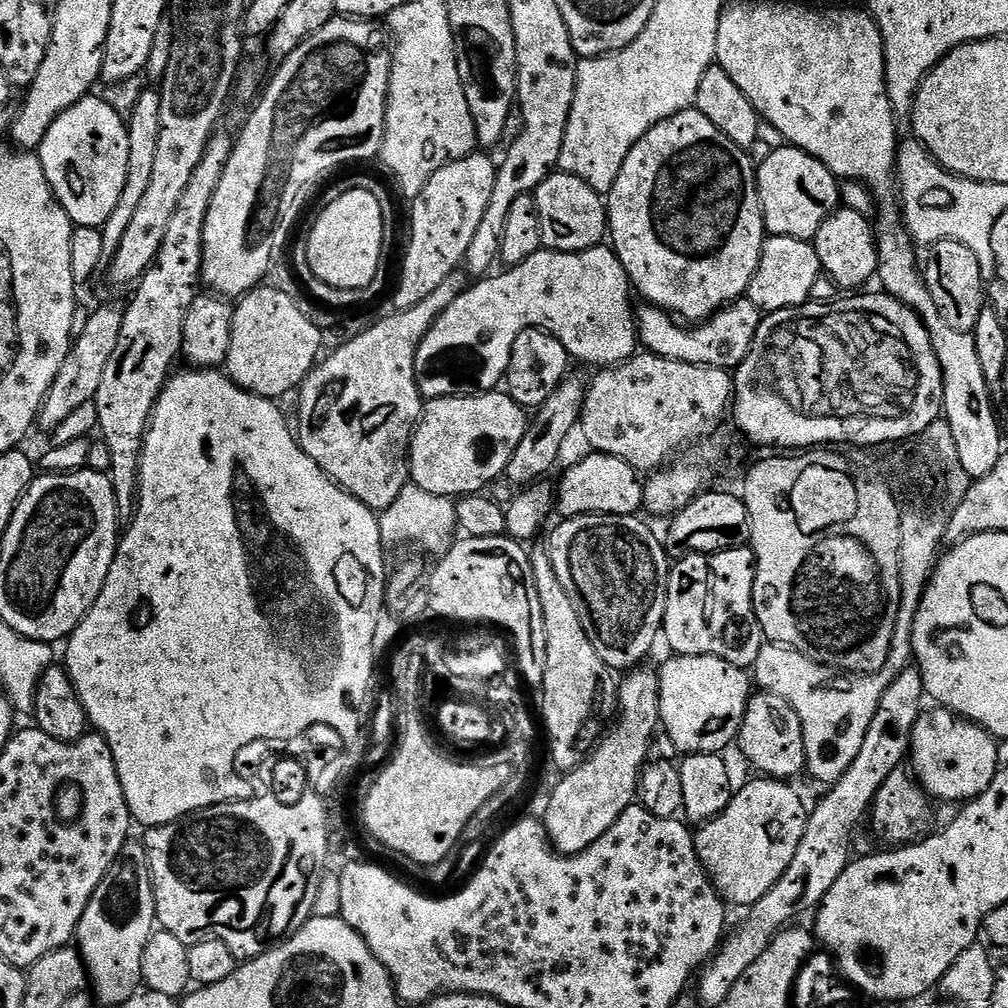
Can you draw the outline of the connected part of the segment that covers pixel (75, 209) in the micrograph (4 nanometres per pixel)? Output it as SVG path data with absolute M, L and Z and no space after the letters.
M89 94L70 110L63 112L46 130L38 149L42 170L50 182L56 200L66 210L73 225L82 228L100 228L110 218L118 198L122 198L122 186L126 186L126 170L130 166L130 138L125 117L118 115L103 98Z

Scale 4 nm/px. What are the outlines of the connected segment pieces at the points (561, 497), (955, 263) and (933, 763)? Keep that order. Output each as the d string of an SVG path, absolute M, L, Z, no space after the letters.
M593 452L577 465L563 469L560 488L555 489L554 504L564 518L573 516L635 516L644 508L641 477L622 458Z
M943 240L931 245L928 256L928 269L923 269L922 275L934 298L934 306L938 306L938 314L946 318L946 326L954 330L972 332L976 329L978 314L986 306L984 288L986 282L982 278L982 270L978 266L978 258L974 258L971 250L966 250L962 242Z
M936 706L933 707L933 709L933 712L928 712L929 710L921 711L918 722L912 731L912 738L910 741L910 764L912 760L912 765L910 765L911 771L914 773L921 789L923 789L933 801L960 800L959 802L967 802L969 800L975 800L976 797L980 796L988 789L990 782L996 777L998 771L998 761L996 759L997 741L984 728L979 728L977 724L973 724L971 720L965 720L964 717L957 716L956 713L948 711L947 708Z

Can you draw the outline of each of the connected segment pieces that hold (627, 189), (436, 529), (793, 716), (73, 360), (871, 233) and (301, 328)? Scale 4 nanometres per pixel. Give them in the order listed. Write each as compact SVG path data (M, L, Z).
M695 106L658 122L658 126L651 128L632 147L630 154L626 154L626 162L622 162L622 170L618 174L618 182L614 182L613 188L606 195L608 232L610 233L610 240L612 236L611 247L622 262L631 287L639 295L641 292L647 303L663 308L665 312L681 321L703 322L709 316L715 316L717 312L727 308L733 300L741 299L747 293L750 282L758 270L762 246L766 239L764 211L760 208L760 195L756 189L756 168L754 167L754 160L752 164L748 155L749 153L745 149L730 142L730 138L726 138L726 134L722 134L722 130L718 130L718 126L714 126L714 122L710 122L710 118L706 118L706 114L699 112Z
M409 482L394 498L389 508L379 513L380 539L385 545L396 548L413 548L416 552L425 552L428 556L439 558L452 549L458 536L456 527L456 505L447 496L430 494L422 486Z
M760 690L749 695L746 714L742 718L740 727L738 745L751 767L765 777L788 782L803 773L800 771L804 768L806 747L802 734L802 722L798 722L798 714L794 706L790 706L786 698L778 698L778 694Z
M104 304L84 324L84 329L75 333L72 348L66 354L66 362L62 362L62 370L58 370L58 378L54 378L54 386L46 394L40 407L38 428L44 434L50 434L59 423L71 414L77 406L95 400L98 386L102 383L102 373L114 355L118 343L118 334L122 334L124 308L116 304Z
M841 206L818 226L814 241L823 275L831 278L837 289L860 290L868 279L877 275L880 255L876 249L876 233L873 221L867 220L856 208Z
M271 286L253 288L235 305L226 372L239 388L256 396L281 398L291 388L292 391L299 389L308 379L322 352L321 329L300 306L297 301L282 294L282 290Z

